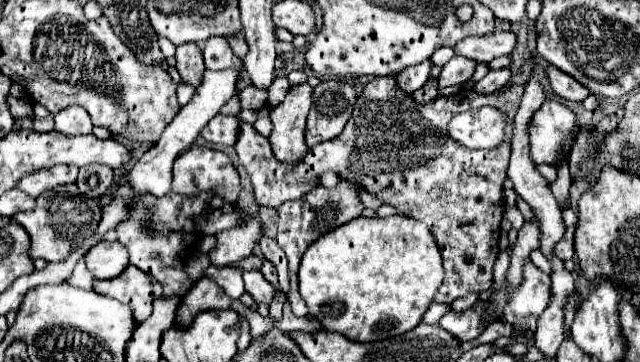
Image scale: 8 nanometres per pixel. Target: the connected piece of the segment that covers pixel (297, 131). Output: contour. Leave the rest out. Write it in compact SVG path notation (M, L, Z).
M308 84L292 86L280 106L270 110L272 134L270 144L278 162L292 168L306 154L308 146L304 142L306 116L312 106L312 88Z

